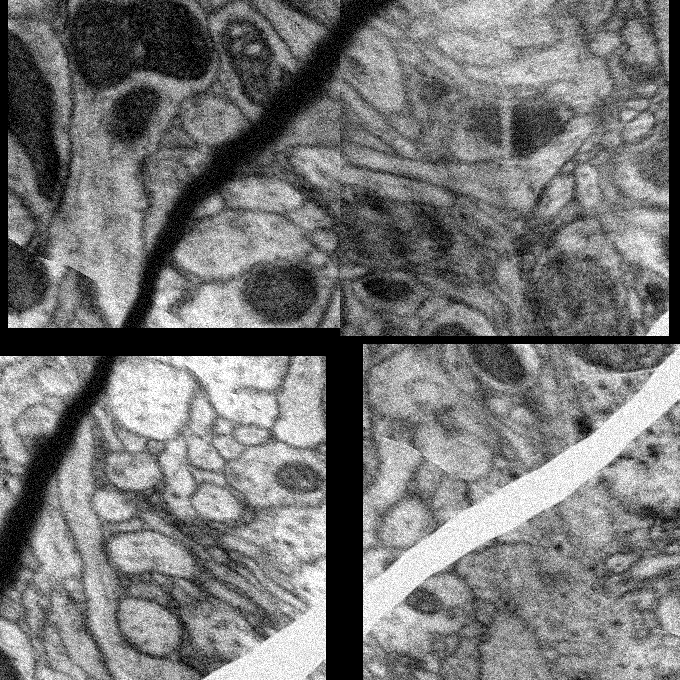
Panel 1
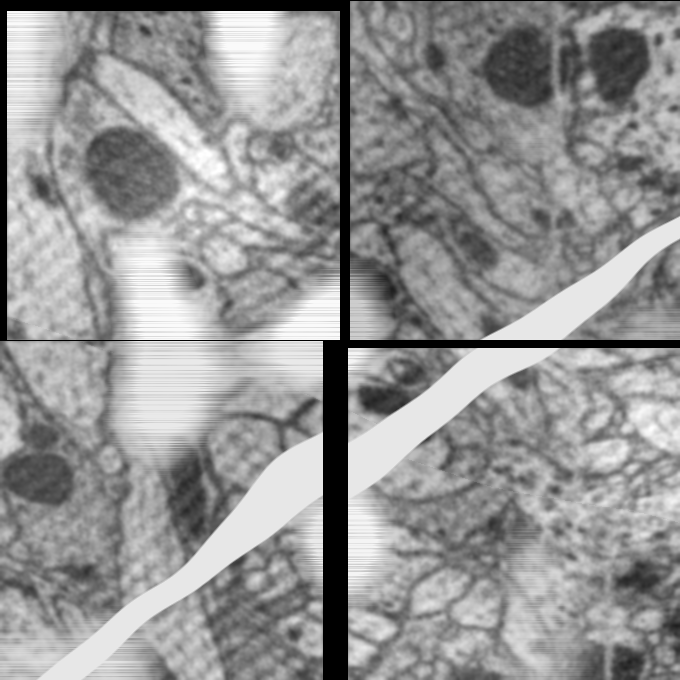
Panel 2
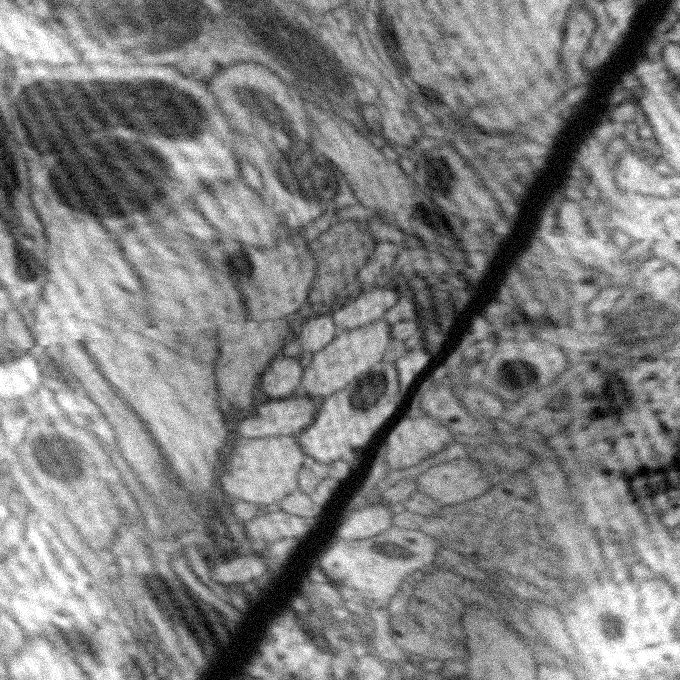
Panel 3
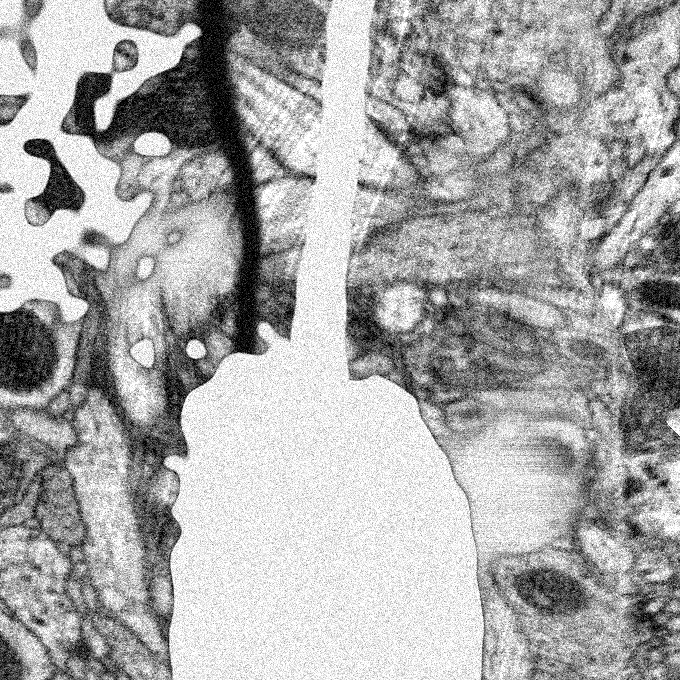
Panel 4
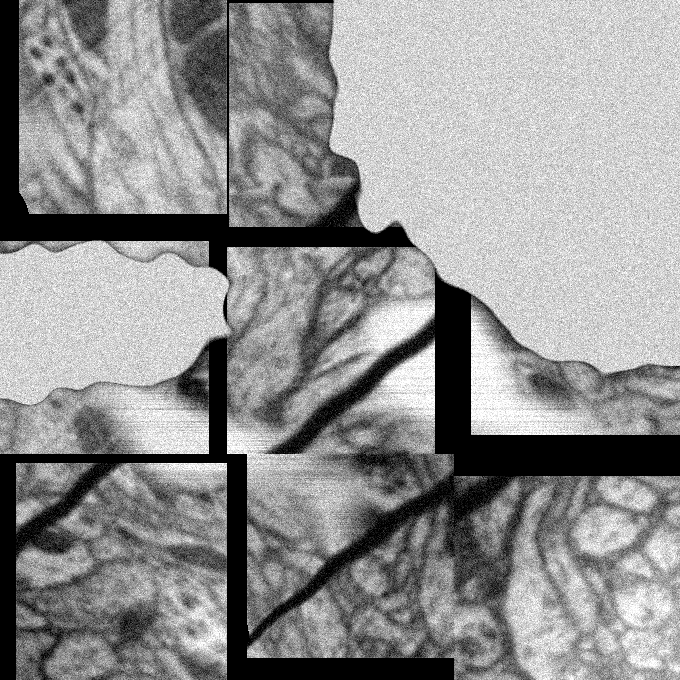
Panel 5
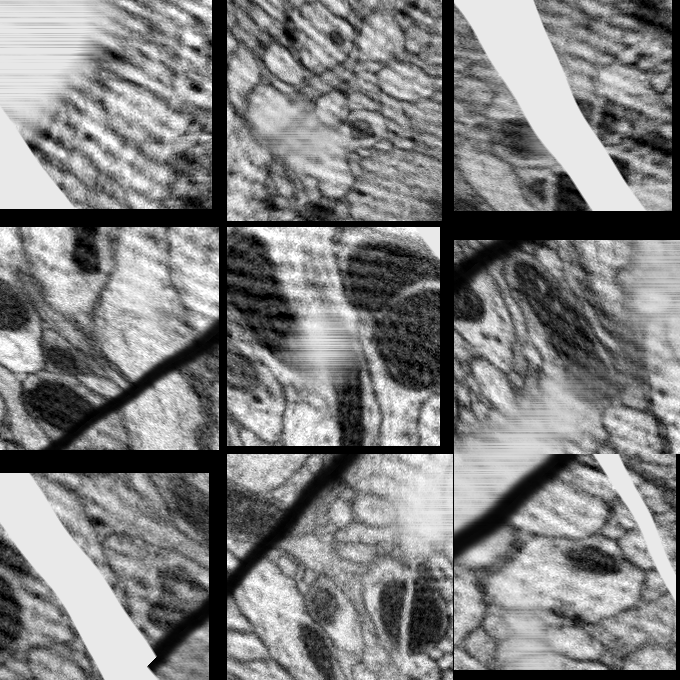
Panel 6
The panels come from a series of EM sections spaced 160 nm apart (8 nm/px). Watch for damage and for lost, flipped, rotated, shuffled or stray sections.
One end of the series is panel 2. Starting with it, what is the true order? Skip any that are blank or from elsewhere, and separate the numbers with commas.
2, 5, 6, 3, 1, 4

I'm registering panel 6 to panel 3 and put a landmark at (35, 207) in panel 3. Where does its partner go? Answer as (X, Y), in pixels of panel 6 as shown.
(365, 384)

